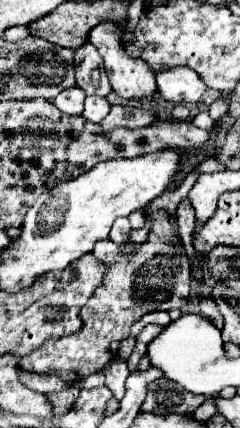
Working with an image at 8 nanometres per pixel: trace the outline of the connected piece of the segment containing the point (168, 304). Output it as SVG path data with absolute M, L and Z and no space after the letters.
M168 209L150 213L148 221L152 227L148 239L138 247L138 251L120 251L122 247L109 239L95 243L93 254L100 259L100 263L106 263L106 275L80 311L82 329L72 335L64 335L58 341L50 339L42 343L38 351L30 353L26 359L20 359L20 367L24 371L58 375L62 381L74 383L82 377L102 371L112 357L116 357L120 341L128 337L136 319L150 311L168 311L172 307L180 309L188 303L192 283L190 261L182 249L182 241L180 247L174 245L176 229L170 223L172 217L174 213Z

